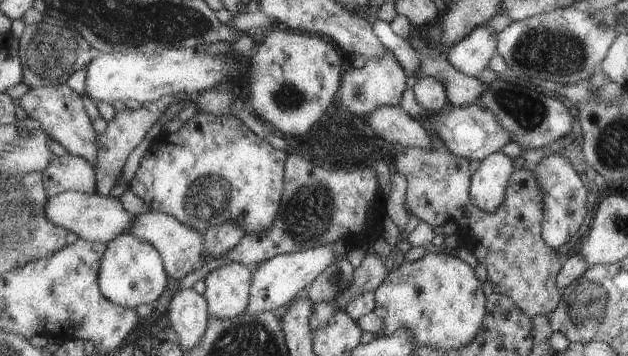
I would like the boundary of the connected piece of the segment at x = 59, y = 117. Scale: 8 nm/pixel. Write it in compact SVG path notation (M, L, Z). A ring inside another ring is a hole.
M65 84L56 86L41 86L29 89L21 98L20 106L29 118L39 121L40 126L58 141L68 153L77 157L84 157L89 165L95 167L97 161L97 137L93 129L93 122L84 109L83 95L78 94Z

